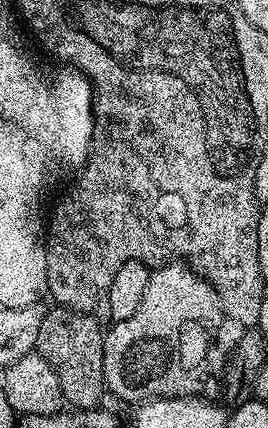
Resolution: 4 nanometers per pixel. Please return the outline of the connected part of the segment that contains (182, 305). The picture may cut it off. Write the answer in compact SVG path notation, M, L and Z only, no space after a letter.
M175 260L151 269L144 300L128 320L120 320L105 331L104 376L105 389L126 402L141 404L156 398L204 398L209 399L210 382L219 381L224 367L230 360L230 351L240 340L243 326L232 320L218 300L218 294L206 279L191 270L189 265Z

